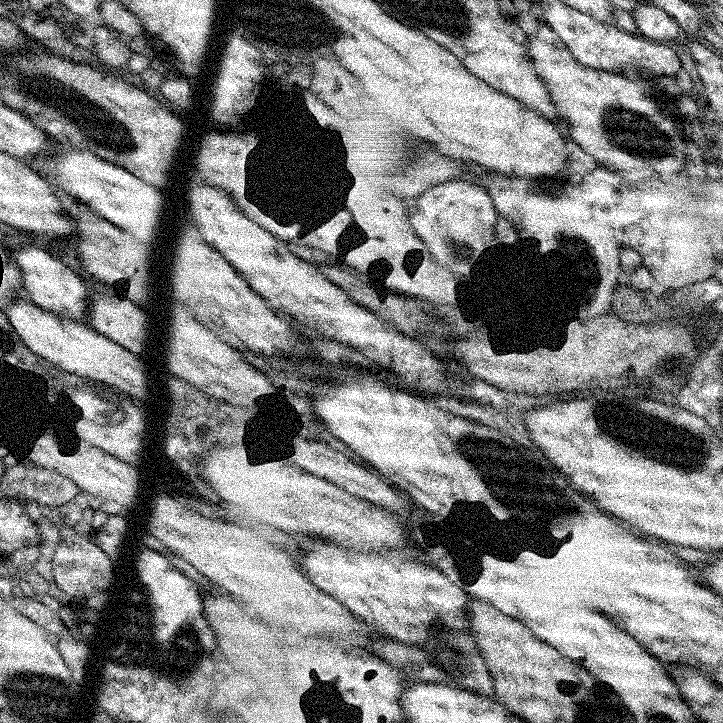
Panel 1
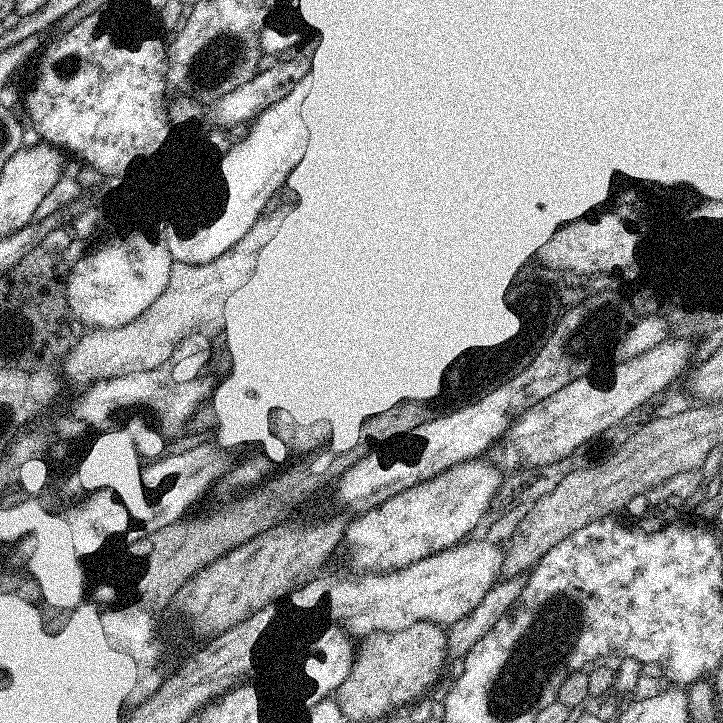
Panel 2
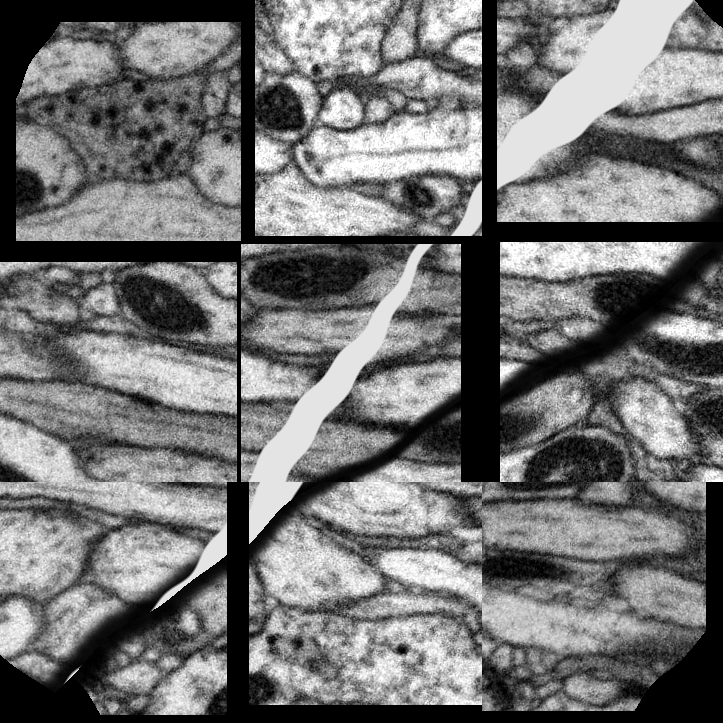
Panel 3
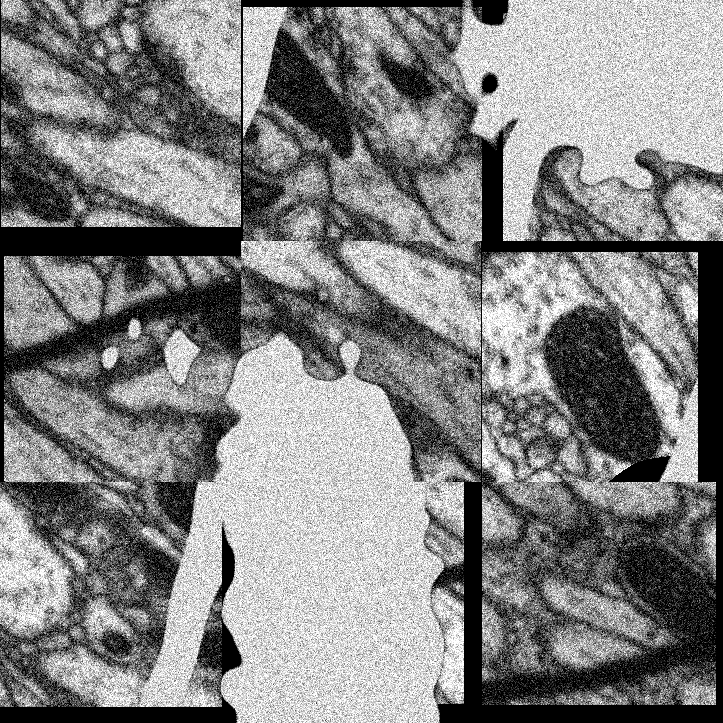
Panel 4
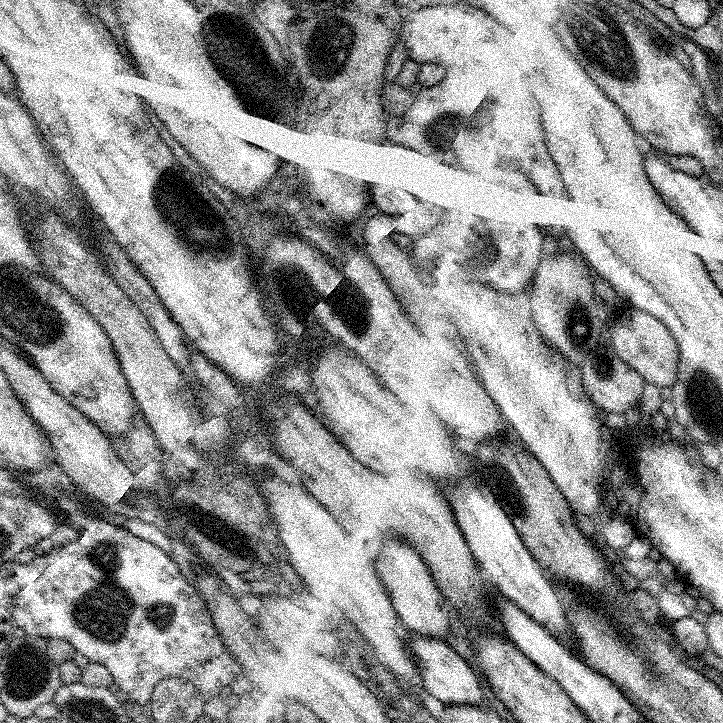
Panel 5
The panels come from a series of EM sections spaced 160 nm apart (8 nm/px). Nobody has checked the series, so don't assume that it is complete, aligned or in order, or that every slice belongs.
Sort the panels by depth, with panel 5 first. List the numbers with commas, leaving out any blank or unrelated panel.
5, 1, 4, 2, 3

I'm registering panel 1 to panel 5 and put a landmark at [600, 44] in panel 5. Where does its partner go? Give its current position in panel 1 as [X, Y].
[612, 125]

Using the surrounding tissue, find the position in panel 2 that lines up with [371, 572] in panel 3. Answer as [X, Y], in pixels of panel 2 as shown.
[508, 543]

